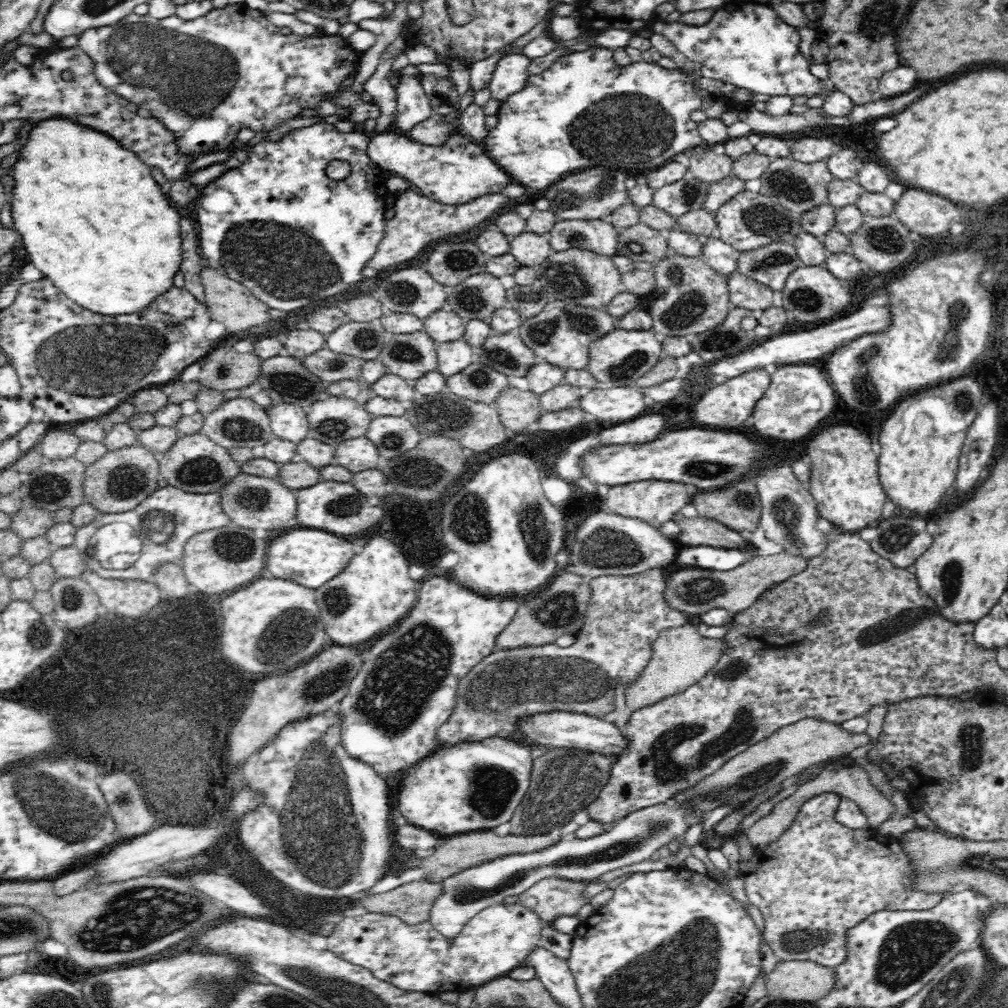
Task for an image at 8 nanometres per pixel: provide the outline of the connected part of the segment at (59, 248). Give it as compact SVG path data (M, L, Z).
M55 115L46 121L34 123L34 126L28 130L26 142L20 146L16 162L8 174L14 179L12 190L8 195L10 214L12 215L13 229L19 236L17 244L23 258L31 261L44 277L48 277L54 283L54 286L57 286L75 304L98 314L108 314L110 316L132 314L145 308L150 300L154 300L158 294L166 292L174 284L174 274L180 270L180 262L182 262L180 224L178 224L180 216L168 204L168 200L160 192L160 186L152 180L150 168L144 162L140 162L140 158L136 158L134 152L122 148L114 138L110 138L107 134L102 134L99 130L89 126Z

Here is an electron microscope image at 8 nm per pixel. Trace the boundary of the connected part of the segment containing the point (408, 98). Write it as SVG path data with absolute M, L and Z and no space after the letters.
M400 75L394 82L398 106L395 128L399 133L406 133L412 126L430 119L433 111L421 79L414 75Z

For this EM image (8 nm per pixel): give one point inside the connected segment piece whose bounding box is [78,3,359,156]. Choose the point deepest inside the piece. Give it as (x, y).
(206, 79)

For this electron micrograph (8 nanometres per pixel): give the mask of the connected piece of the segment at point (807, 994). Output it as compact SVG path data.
M780 961L765 976L768 996L779 1003L814 1002L834 988L834 969L808 961Z

